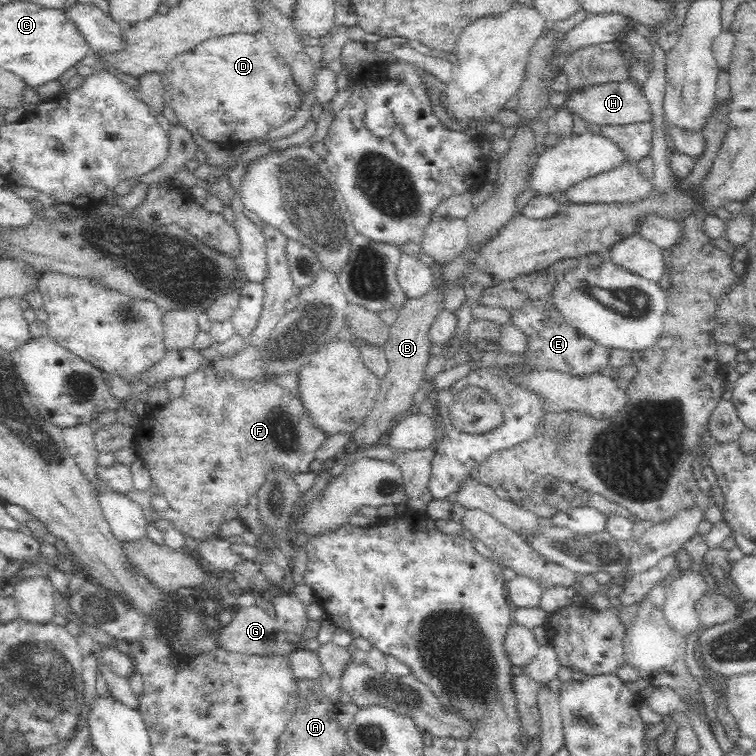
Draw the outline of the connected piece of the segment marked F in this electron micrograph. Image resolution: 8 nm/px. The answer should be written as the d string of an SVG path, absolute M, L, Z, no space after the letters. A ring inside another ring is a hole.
M208 366L187 376L184 394L164 405L152 407L135 429L138 430L136 455L150 471L152 484L145 492L134 491L132 500L142 508L146 522L172 520L176 530L195 540L204 536L220 536L222 522L239 519L239 511L248 504L248 496L268 481L270 473L278 471L293 480L296 474L311 472L312 462L317 459L318 450L329 435L304 405L296 370L245 384L232 380L218 382L208 371ZM153 496L165 498L169 508L156 510L150 502Z

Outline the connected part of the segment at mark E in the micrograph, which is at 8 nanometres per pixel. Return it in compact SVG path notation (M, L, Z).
M543 270L528 276L508 279L498 284L486 286L479 298L482 304L506 308L512 311L512 322L519 326L529 336L528 351L538 355L538 360L526 365L548 365L572 374L598 372L600 368L608 367L608 349L594 340L586 338L580 331L566 324L555 310L549 309L549 317L544 317L547 304L541 300L545 292L551 287L556 277L552 272Z

